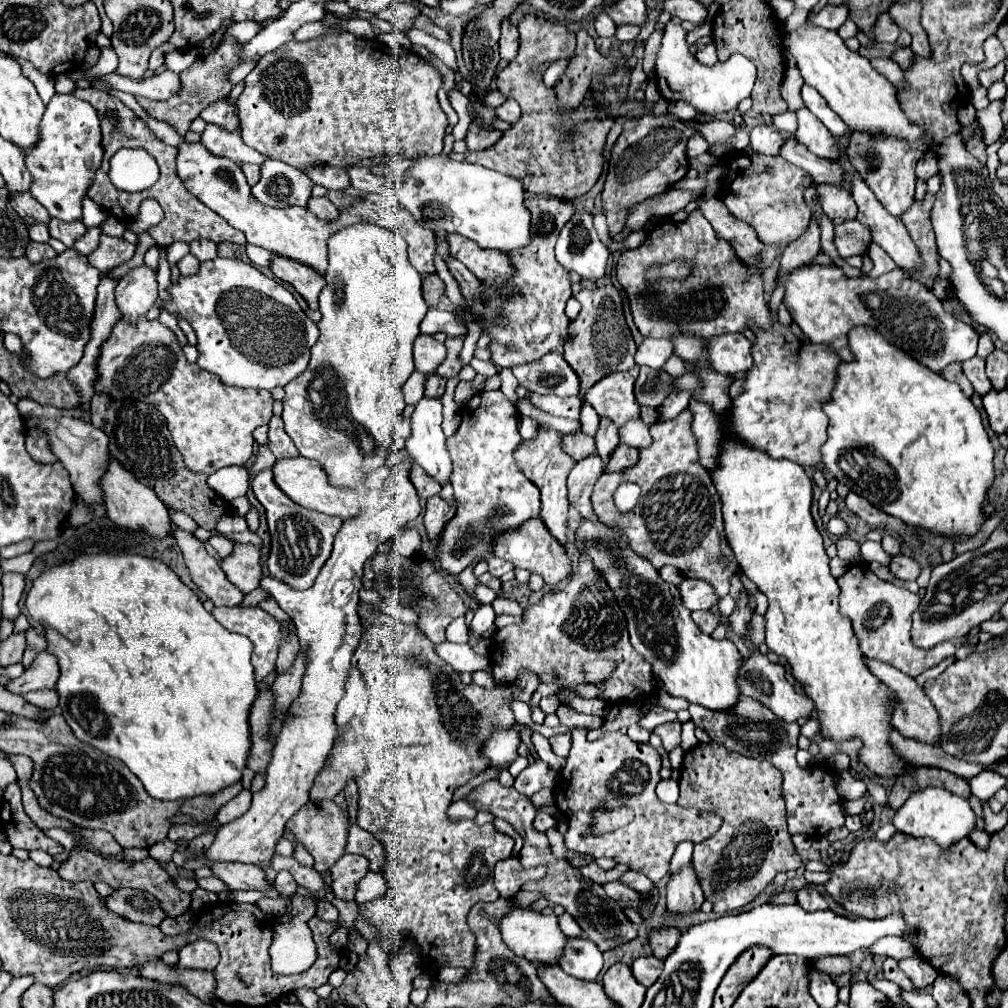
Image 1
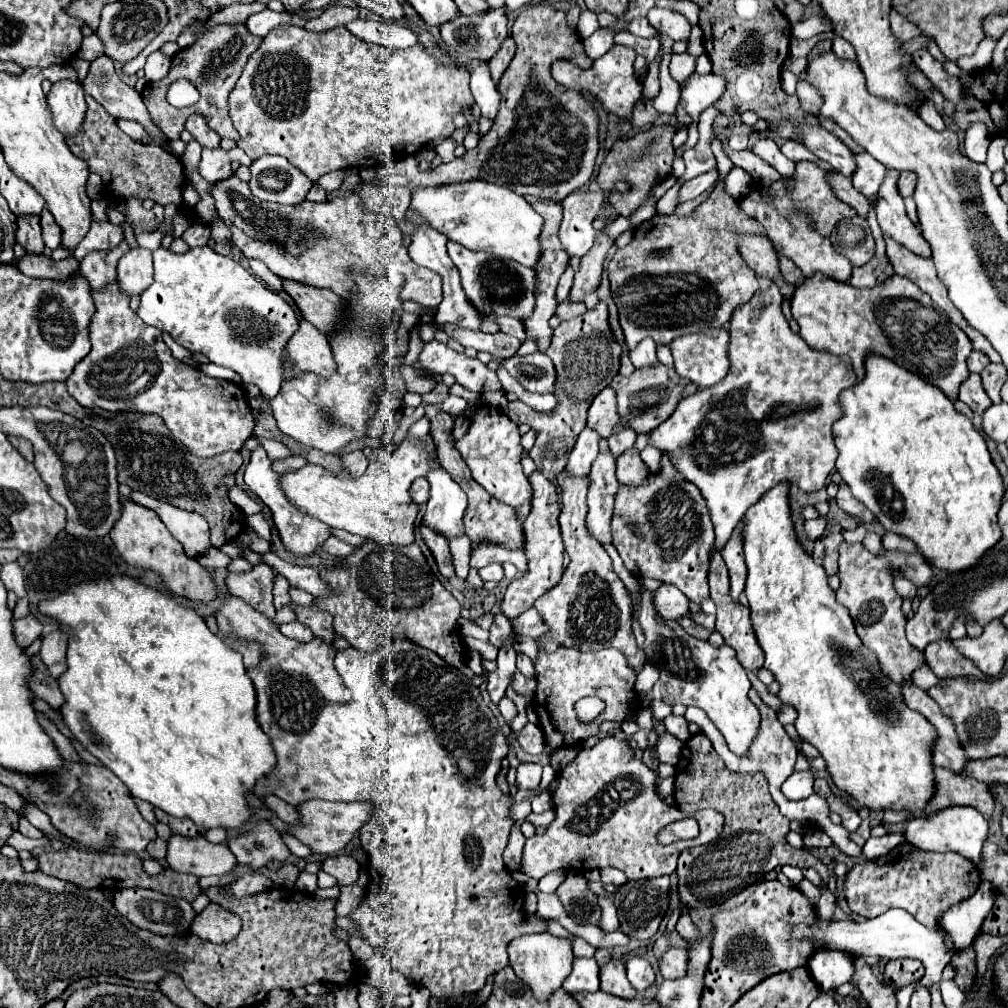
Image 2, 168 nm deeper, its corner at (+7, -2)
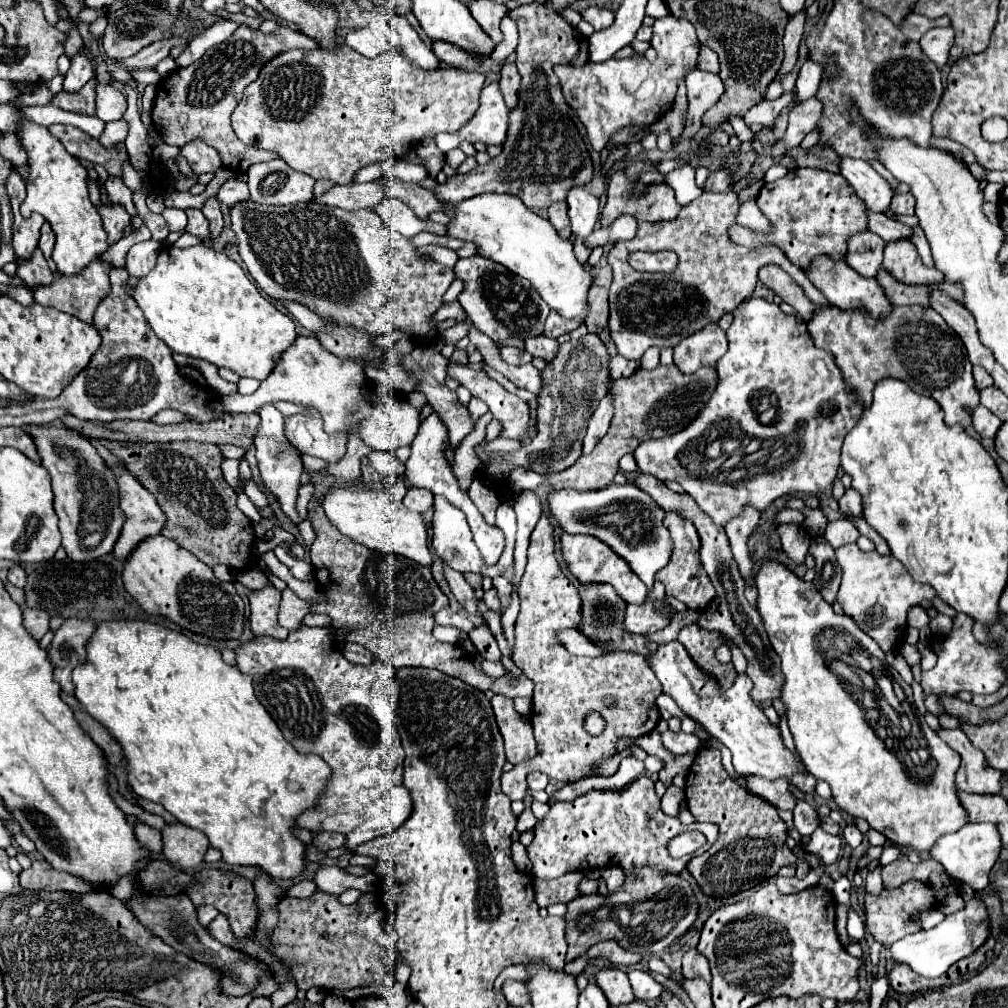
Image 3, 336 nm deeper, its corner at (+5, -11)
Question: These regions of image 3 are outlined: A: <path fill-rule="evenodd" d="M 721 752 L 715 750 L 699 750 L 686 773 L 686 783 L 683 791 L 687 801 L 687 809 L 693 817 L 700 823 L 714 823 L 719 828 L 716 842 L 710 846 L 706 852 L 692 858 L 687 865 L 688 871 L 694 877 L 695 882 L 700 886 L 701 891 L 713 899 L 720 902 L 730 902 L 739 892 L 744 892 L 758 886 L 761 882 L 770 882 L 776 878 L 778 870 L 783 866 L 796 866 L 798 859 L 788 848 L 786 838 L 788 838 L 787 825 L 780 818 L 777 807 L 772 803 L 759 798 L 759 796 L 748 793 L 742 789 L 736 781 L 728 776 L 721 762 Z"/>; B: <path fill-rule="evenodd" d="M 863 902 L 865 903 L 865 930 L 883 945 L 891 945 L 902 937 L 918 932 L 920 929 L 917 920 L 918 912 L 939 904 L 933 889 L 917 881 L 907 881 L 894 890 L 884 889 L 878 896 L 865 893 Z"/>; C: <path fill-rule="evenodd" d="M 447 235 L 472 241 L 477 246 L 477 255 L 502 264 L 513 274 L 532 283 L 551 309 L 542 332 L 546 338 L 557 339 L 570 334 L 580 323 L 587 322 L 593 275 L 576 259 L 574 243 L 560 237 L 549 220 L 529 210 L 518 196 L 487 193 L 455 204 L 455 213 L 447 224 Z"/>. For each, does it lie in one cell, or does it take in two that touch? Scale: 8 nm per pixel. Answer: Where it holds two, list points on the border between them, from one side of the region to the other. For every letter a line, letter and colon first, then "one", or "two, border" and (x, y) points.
A: one
B: one
C: two, border (551, 310), (554, 309), (564, 318), (575, 319), (579, 323)

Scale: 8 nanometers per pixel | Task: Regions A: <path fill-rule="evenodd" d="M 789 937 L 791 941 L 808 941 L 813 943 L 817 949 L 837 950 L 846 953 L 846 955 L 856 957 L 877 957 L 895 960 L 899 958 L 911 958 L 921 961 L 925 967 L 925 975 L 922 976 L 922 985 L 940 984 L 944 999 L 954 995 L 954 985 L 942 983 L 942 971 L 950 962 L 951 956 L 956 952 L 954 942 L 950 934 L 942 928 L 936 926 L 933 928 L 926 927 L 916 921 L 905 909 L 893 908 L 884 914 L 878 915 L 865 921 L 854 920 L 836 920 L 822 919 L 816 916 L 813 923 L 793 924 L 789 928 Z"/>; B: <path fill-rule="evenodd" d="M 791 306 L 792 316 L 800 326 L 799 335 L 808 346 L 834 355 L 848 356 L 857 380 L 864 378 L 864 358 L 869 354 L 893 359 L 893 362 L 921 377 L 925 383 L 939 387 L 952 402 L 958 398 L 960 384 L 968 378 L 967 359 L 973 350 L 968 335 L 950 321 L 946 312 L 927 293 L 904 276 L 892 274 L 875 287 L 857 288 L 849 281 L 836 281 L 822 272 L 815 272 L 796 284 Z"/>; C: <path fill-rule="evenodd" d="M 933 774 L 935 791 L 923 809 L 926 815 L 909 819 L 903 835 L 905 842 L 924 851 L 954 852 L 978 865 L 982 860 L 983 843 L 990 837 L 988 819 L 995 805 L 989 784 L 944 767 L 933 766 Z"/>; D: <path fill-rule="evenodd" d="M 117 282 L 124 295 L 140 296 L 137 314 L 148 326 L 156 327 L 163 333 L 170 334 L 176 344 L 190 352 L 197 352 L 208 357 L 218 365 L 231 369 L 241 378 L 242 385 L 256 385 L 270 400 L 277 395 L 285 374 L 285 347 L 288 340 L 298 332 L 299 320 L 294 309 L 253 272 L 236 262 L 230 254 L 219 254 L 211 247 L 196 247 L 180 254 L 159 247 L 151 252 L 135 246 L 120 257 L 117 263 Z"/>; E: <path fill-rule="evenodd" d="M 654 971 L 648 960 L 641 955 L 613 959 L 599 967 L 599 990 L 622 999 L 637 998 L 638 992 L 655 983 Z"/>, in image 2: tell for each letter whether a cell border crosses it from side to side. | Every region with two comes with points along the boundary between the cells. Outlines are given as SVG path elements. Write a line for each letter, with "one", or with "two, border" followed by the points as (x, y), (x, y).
A: one
B: one
C: two, border (926, 815), (945, 806), (967, 805), (977, 810), (987, 820)
D: two, border (153, 252), (153, 278), (141, 295)
E: two, border (625, 959), (624, 965), (627, 980), (637, 992)

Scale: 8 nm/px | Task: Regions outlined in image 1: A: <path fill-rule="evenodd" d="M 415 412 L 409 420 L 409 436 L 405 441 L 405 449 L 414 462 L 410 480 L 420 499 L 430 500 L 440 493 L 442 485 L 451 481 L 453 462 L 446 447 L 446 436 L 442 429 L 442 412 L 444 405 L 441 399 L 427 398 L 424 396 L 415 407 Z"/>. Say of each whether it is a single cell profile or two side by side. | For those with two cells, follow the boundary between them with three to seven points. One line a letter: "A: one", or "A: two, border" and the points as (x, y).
A: two, border (414, 463), (416, 462), (441, 485)

